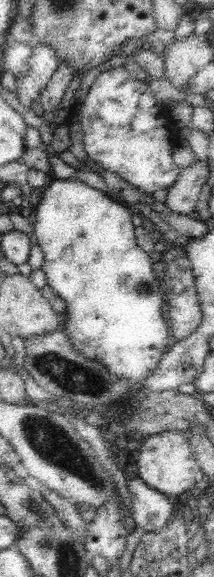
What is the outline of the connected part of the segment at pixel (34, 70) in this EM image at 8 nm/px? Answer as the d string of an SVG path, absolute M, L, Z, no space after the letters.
M34 44L33 54L28 61L26 74L17 78L17 99L20 104L32 107L33 100L39 100L47 84L57 78L56 71L60 59L56 51L47 44Z

